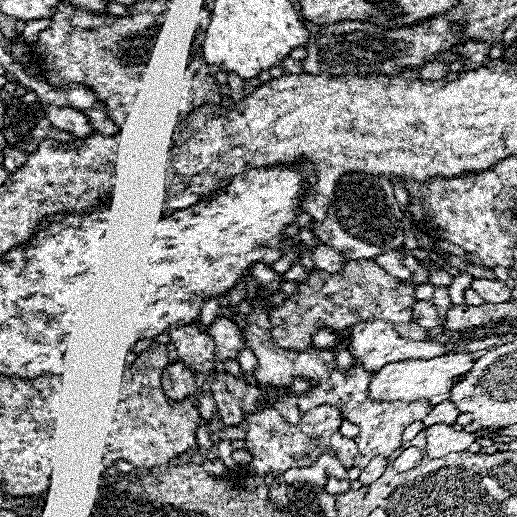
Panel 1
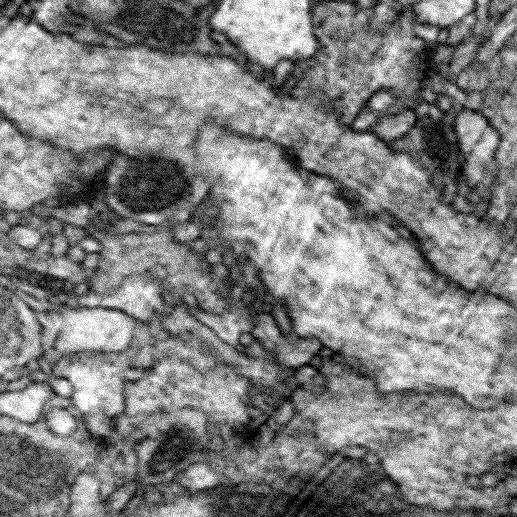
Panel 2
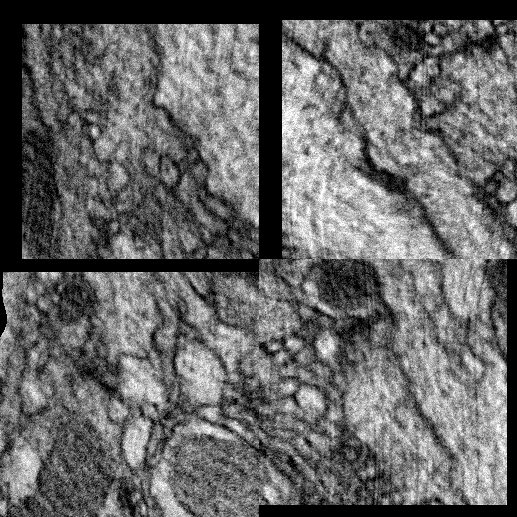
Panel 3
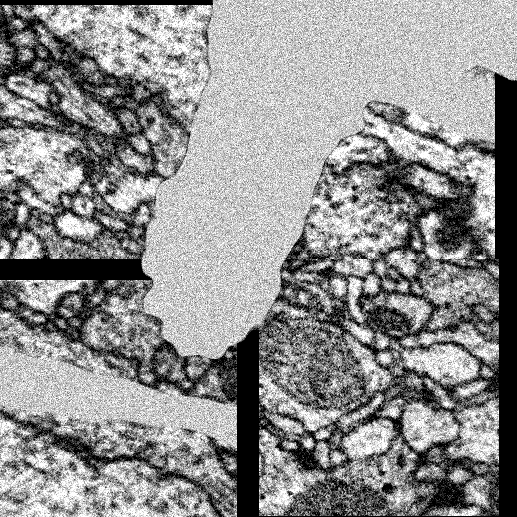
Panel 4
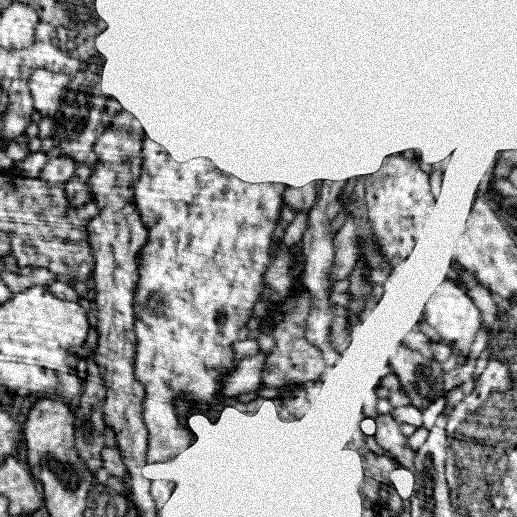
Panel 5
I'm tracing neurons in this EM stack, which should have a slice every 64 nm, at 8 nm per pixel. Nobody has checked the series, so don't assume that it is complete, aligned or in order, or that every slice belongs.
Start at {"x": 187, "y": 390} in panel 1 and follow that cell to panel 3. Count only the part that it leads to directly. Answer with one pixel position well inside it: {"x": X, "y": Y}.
{"x": 168, "y": 174}

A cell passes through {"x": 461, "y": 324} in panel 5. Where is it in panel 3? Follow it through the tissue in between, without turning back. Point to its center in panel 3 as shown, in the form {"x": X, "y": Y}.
{"x": 200, "y": 375}

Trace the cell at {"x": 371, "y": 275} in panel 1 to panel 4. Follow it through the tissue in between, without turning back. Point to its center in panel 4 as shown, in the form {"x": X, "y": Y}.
{"x": 448, "y": 287}

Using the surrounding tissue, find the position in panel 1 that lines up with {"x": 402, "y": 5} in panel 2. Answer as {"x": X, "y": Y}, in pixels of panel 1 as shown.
{"x": 70, "y": 0}

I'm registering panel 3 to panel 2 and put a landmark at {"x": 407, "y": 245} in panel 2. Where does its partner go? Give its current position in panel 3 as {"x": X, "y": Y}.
{"x": 316, "y": 65}

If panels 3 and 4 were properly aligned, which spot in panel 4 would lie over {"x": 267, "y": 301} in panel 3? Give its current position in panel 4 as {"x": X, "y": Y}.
{"x": 462, "y": 281}

